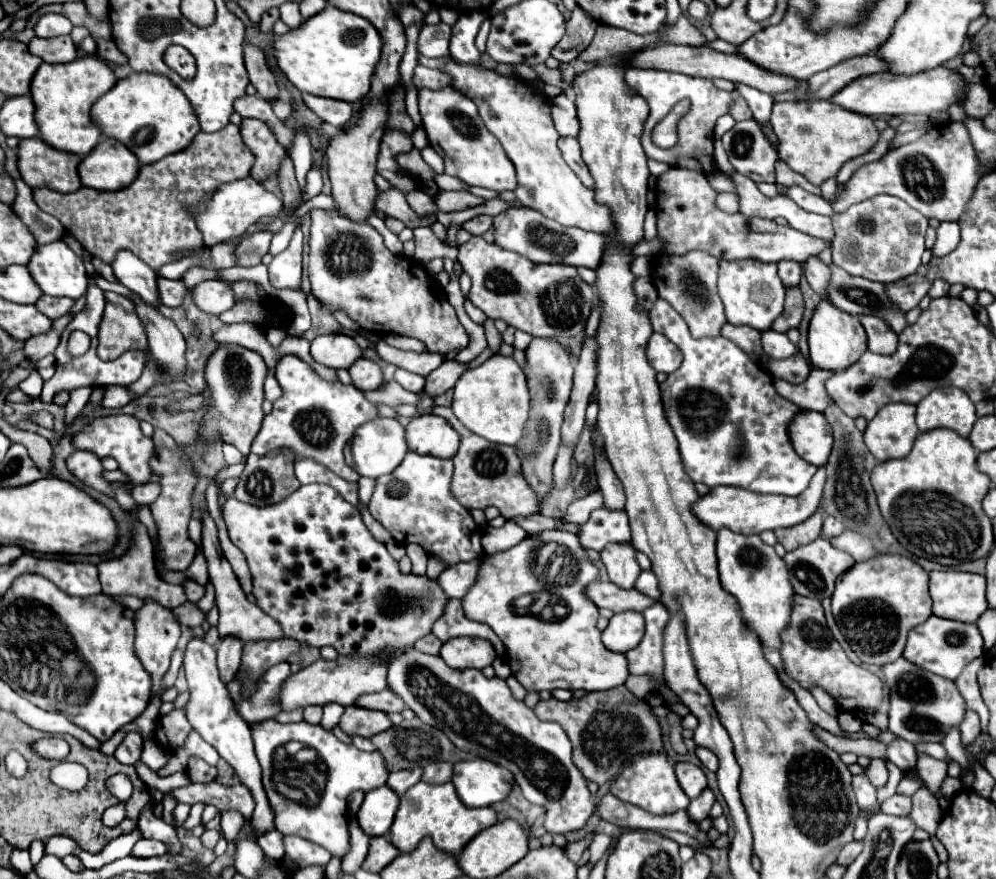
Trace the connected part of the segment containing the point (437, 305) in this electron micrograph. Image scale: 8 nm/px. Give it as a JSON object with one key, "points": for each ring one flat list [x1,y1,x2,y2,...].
{"points":[[313,209,311,221,313,221,311,223,311,241,309,241,309,245,311,245,311,253,309,253,311,295,315,295,327,311,343,309,361,329,367,329,377,335,395,333,395,335,419,339,425,343,429,353,447,355,451,351,459,351,459,349,467,347,469,335,467,335,465,327,459,323,455,309,445,299,443,289,423,269,423,263,419,263,413,257,393,255,385,247,383,237,371,225,355,223,337,211]]}

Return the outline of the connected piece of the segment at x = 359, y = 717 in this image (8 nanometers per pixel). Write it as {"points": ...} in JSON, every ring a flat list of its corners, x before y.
{"points":[[355,705,345,707,345,713,341,717,339,727,347,735,359,735,365,739,371,739,373,735,387,731,391,727,391,721,385,713,369,711,369,709,357,709]]}

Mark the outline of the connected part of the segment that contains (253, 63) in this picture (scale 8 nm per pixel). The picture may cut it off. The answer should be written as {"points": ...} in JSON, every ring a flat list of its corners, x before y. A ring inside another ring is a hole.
{"points":[[245,43,243,51,245,51,245,67,249,71,249,79,251,79,253,87,257,89,257,93,265,101,279,99,279,87,277,87,275,75,269,71,263,53,257,47,247,45,247,43]]}

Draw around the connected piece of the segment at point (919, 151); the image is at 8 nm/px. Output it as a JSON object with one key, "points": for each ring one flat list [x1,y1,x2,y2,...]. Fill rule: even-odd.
{"points":[[957,121,935,125,915,143,889,149,881,159,865,163,857,171,853,171,851,179,845,183,841,195,831,203,831,207,835,213,841,213,853,203,861,203,879,193,887,193,907,201,925,217,935,217,939,221,957,221,965,211,965,201,969,201,969,195,973,195,973,189,979,181,977,169,979,161,975,157,967,129]]}

